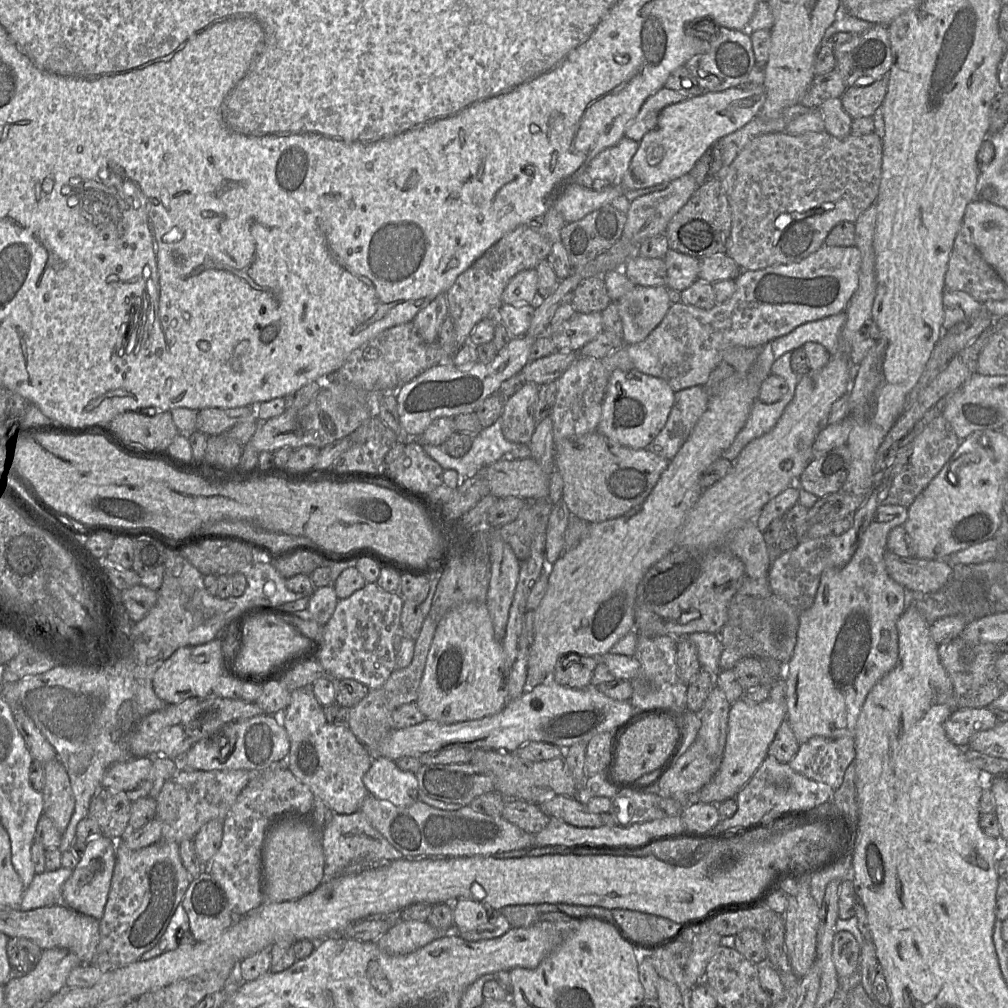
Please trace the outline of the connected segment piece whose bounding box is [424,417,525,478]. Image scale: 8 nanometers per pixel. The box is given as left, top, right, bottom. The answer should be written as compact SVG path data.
M502 418L472 436L469 451L460 457L445 452L440 445L424 445L424 449L443 469L453 469L462 478L472 478L484 467L500 460L513 459L525 444L508 441L502 431Z

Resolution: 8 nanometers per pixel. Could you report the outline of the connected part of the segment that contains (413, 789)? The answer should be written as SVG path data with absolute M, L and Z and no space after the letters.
M386 757L372 759L363 777L369 794L399 807L408 807L419 800L416 775L401 770L395 761Z

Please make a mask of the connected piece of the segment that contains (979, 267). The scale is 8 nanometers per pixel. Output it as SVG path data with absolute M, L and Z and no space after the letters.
M963 223L957 232L949 258L945 289L966 292L982 304L989 300L1001 301L1007 297L1005 282L983 259L972 241L970 229Z

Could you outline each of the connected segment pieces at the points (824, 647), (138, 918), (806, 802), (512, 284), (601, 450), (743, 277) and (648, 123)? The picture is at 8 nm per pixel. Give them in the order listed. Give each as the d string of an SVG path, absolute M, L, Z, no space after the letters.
M880 505L874 520L863 532L847 565L822 572L812 606L799 614L797 641L793 655L785 664L784 701L787 720L799 744L814 736L837 739L853 736L865 699L874 685L897 664L899 656L897 621L905 611L905 589L886 571L884 553L889 532L903 526L908 509L900 505Z
M120 840L116 842L115 854L116 861L111 888L104 915L99 921L100 943L91 963L81 963L71 970L67 978L68 986L91 987L99 981L104 973L141 960L144 953L150 951L159 943L174 912L181 905L191 882L191 878L181 861L179 845L176 842L160 840L145 848L131 850L124 844L123 840Z
M768 754L754 775L734 797L737 802L736 813L730 818L719 820L711 831L747 826L763 819L769 813L794 809L814 809L831 801L834 792L835 789L829 785L816 782L795 772L788 763L781 763Z
M534 269L513 276L502 294L502 304L534 305L538 300L538 274Z
M598 431L555 444L554 466L563 479L562 499L571 514L588 523L620 517L643 503L669 462L647 449L623 446Z
M824 243L816 252L797 263L780 264L761 270L742 270L736 279L736 289L726 302L716 302L710 309L686 305L682 301L673 303L663 320L647 338L639 343L626 345L601 358L601 361L610 374L616 369L638 370L664 379L675 392L704 385L730 348L761 347L804 323L845 311L858 288L860 266L861 253L855 245L839 247Z
M664 86L646 99L638 114L626 125L624 137L639 143L647 132L655 128L659 113L664 107L686 98L685 95Z

